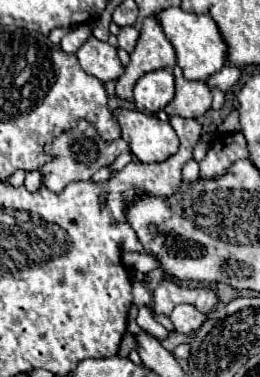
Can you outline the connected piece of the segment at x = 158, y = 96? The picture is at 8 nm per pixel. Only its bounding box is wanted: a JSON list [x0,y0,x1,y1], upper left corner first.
[135,68,173,112]

